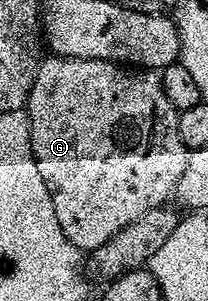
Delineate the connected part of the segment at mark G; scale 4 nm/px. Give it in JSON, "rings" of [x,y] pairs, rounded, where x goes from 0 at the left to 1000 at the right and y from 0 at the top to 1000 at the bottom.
{"rings":[[[250,179],[240,193],[212,193],[192,206],[188,239],[159,269],[159,296],[130,326],[120,365],[149,419],[149,492],[168,512],[178,561],[197,561],[197,588],[245,631],[255,694],[274,694],[274,734],[293,748],[293,774],[313,774],[313,787],[332,787],[332,801],[356,821],[375,821],[385,837],[433,841],[505,814],[505,801],[524,801],[524,787],[601,761],[601,748],[659,734],[659,721],[678,721],[716,694],[788,684],[837,651],[851,601],[870,601],[870,575],[889,575],[889,535],[909,495],[870,468],[861,372],[813,336],[813,322],[793,322],[784,266],[760,246],[707,229],[615,229],[514,196],[308,196],[303,186],[269,179]]]}

